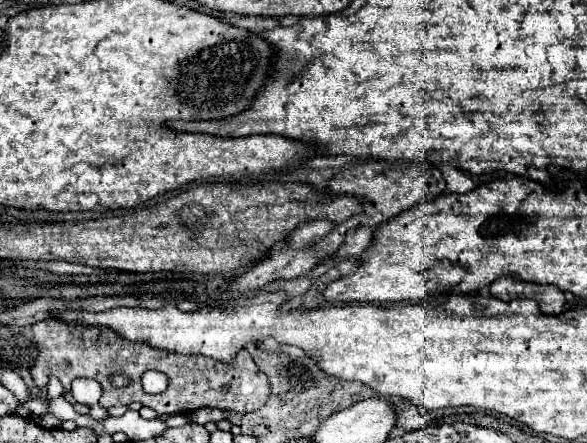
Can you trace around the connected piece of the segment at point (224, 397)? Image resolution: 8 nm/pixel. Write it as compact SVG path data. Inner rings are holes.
M47 319L31 325L33 343L37 357L29 367L29 373L39 389L45 389L49 377L55 375L63 383L63 397L75 407L77 413L87 415L89 407L81 405L71 395L71 381L77 377L89 377L103 385L103 395L99 405L109 409L113 405L129 405L139 401L145 407L157 411L159 417L175 413L191 413L201 407L217 407L221 411L251 413L257 411L269 397L269 381L257 369L251 355L241 349L233 359L233 365L223 365L211 357L203 355L179 355L165 349L155 349L143 341L127 341L119 333L103 325L87 325L79 321L59 321ZM147 369L163 371L169 377L169 387L159 395L149 395L141 387L141 375ZM113 375L125 375L129 379L127 387L115 387L111 383Z

